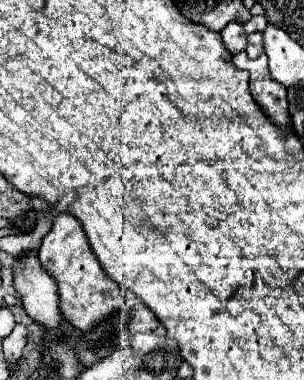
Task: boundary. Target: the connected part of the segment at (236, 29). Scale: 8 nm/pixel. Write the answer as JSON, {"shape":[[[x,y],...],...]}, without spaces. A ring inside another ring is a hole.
{"shape":[[[231,21],[227,23],[227,27],[221,31],[221,37],[223,37],[223,43],[225,47],[235,55],[239,51],[245,51],[245,45],[247,45],[247,37],[243,33],[243,25],[237,23],[237,21]]]}

